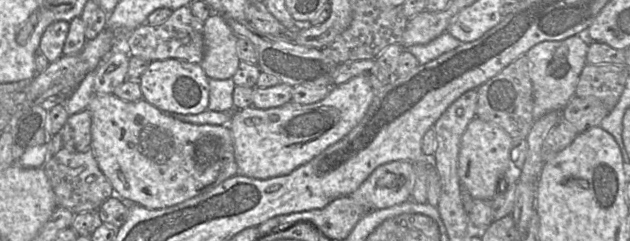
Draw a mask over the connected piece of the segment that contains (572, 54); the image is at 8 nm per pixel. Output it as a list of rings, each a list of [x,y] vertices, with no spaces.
[[[577,34],[560,41],[543,41],[528,50],[526,56],[530,61],[534,120],[552,111],[562,111],[575,95],[580,74],[587,64],[586,54],[590,42],[594,41]]]

